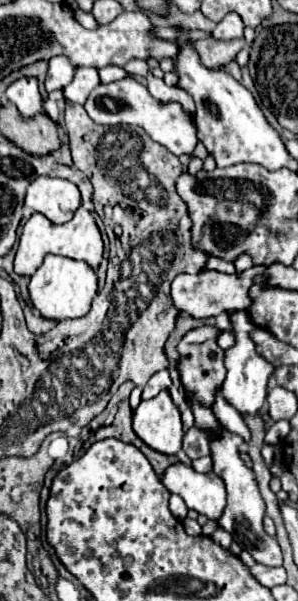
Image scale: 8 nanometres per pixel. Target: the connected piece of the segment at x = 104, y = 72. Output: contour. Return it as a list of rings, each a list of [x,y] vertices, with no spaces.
[[[109,65],[109,67],[99,69],[99,79],[101,79],[101,83],[111,83],[111,81],[117,81],[117,79],[123,79],[123,77],[127,77],[127,73],[125,73],[121,67]]]

